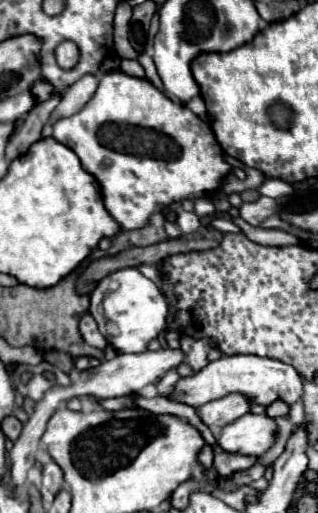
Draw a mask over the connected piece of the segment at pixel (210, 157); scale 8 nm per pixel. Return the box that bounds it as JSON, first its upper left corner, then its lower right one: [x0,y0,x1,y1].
[51,70,231,230]

